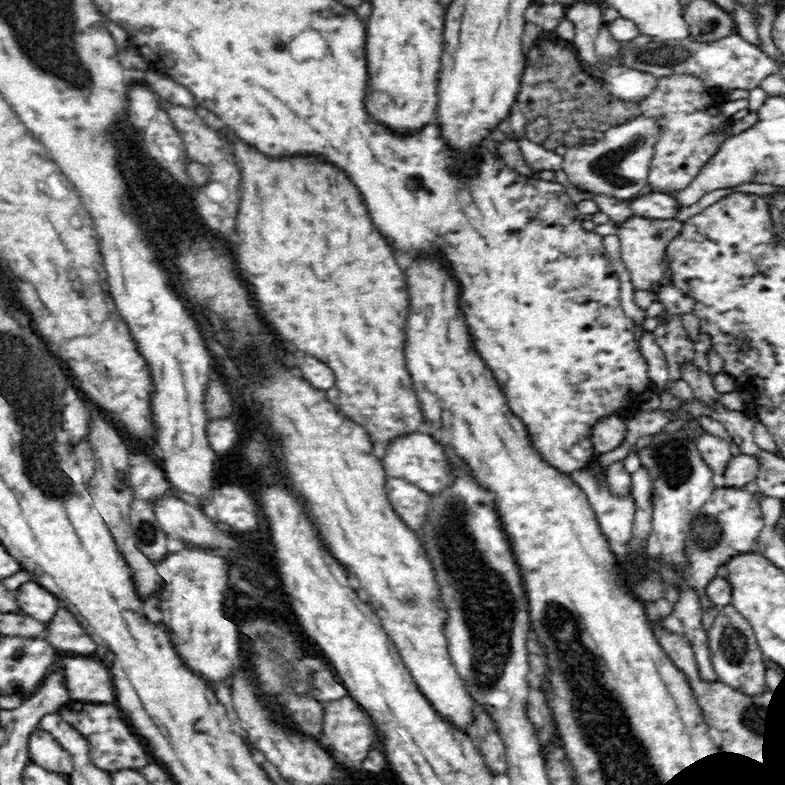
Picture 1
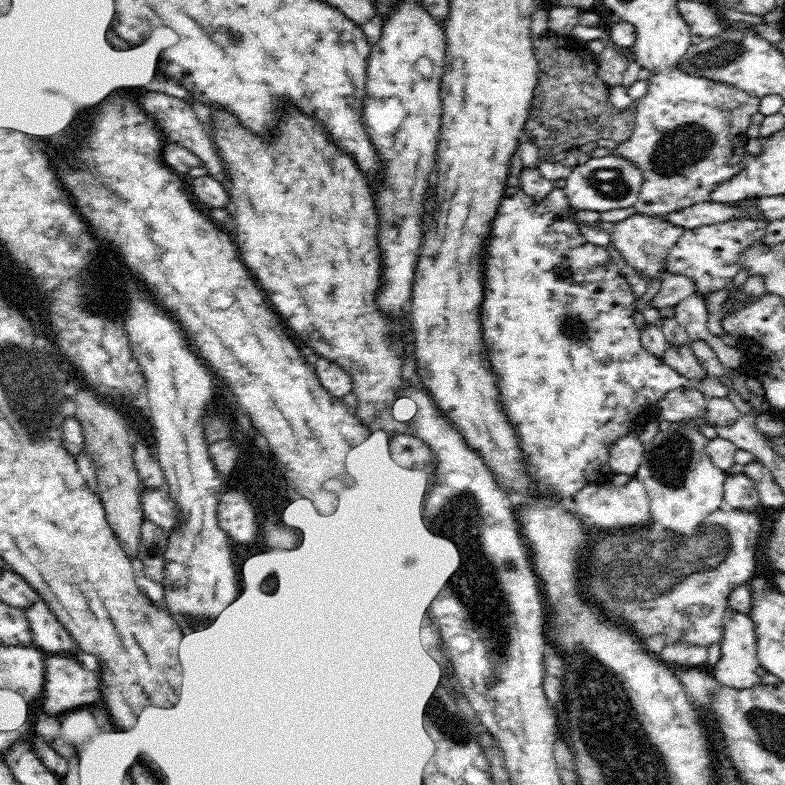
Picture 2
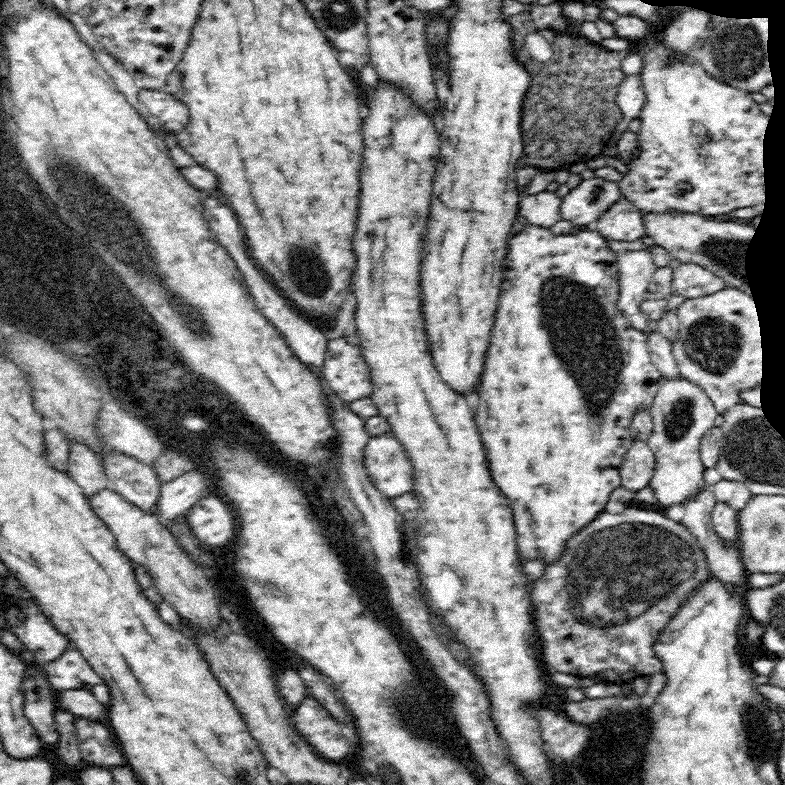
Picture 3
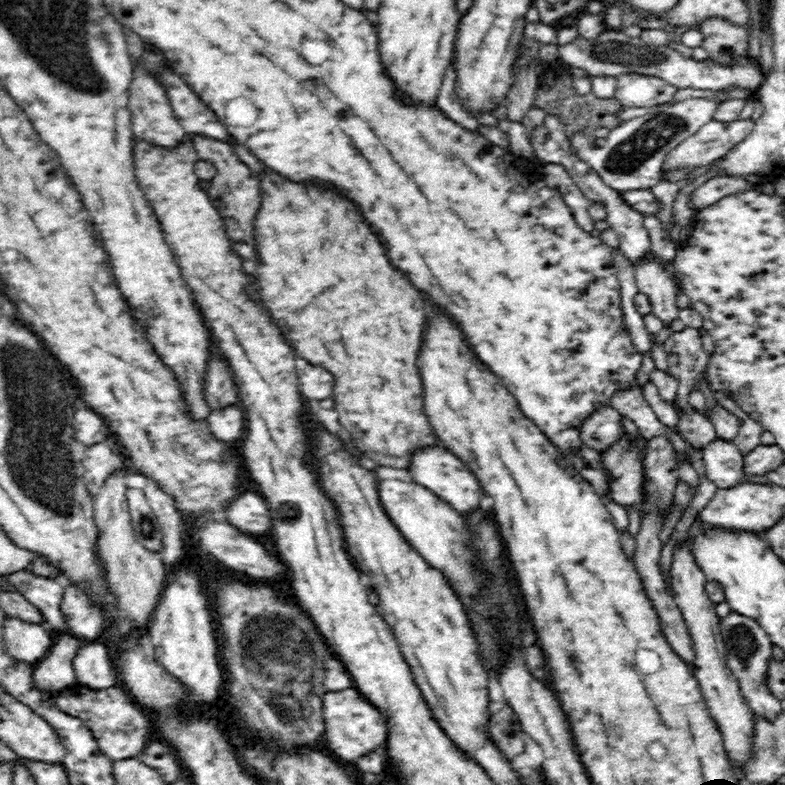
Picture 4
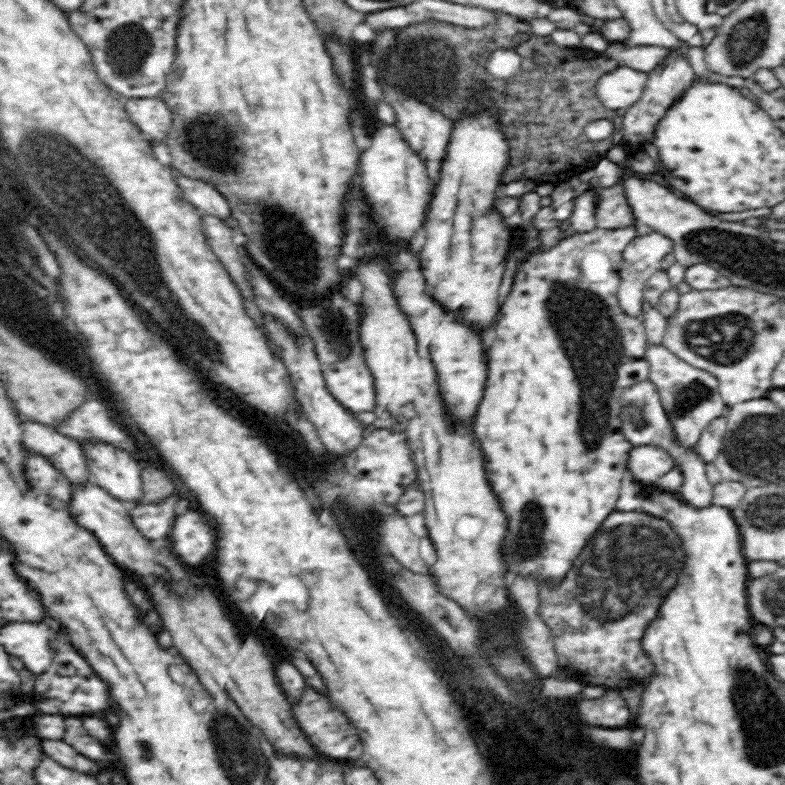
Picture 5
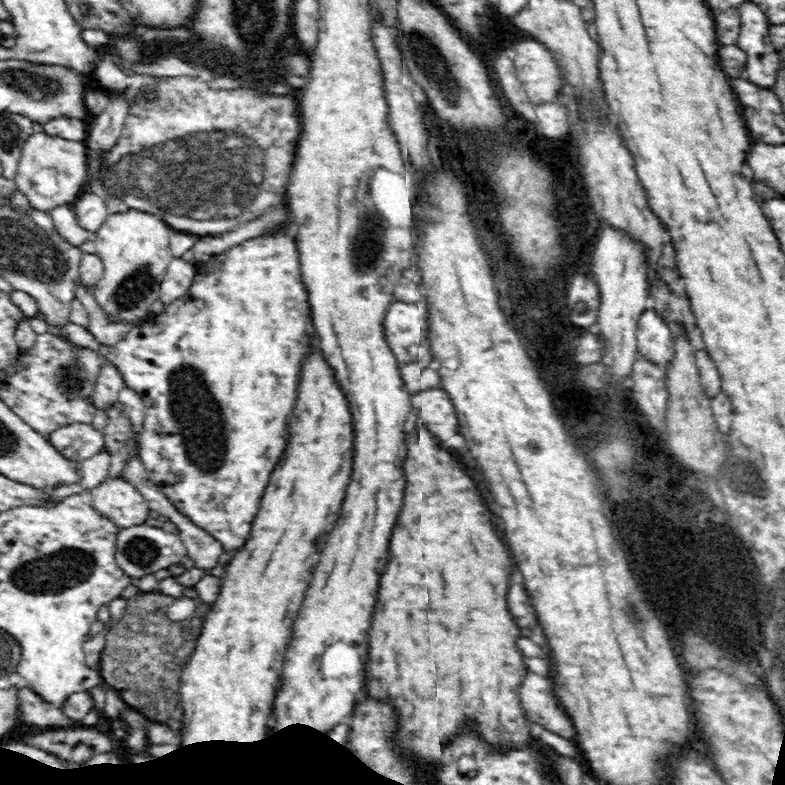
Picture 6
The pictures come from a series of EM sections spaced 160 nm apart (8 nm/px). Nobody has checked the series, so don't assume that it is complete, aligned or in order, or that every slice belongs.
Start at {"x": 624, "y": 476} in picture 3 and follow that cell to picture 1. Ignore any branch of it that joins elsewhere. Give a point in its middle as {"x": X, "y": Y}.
{"x": 606, "y": 437}

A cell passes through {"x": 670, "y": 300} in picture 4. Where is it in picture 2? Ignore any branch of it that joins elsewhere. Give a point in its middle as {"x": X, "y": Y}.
{"x": 644, "y": 242}

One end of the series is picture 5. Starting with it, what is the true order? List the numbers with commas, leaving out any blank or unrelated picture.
5, 3, 6, 2, 1, 4

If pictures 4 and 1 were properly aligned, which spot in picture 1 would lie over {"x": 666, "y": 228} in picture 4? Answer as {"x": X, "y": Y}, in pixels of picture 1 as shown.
{"x": 659, "y": 222}

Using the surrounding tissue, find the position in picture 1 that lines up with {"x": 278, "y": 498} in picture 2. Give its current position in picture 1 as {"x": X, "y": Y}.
{"x": 271, "y": 492}

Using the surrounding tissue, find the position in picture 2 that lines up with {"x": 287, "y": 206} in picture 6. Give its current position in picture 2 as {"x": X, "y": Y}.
{"x": 541, "y": 558}

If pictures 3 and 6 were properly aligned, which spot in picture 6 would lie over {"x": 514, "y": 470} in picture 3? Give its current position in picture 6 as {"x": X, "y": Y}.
{"x": 293, "y": 298}

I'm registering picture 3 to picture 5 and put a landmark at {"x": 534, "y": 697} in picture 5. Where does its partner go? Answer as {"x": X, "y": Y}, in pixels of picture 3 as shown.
{"x": 530, "y": 703}

